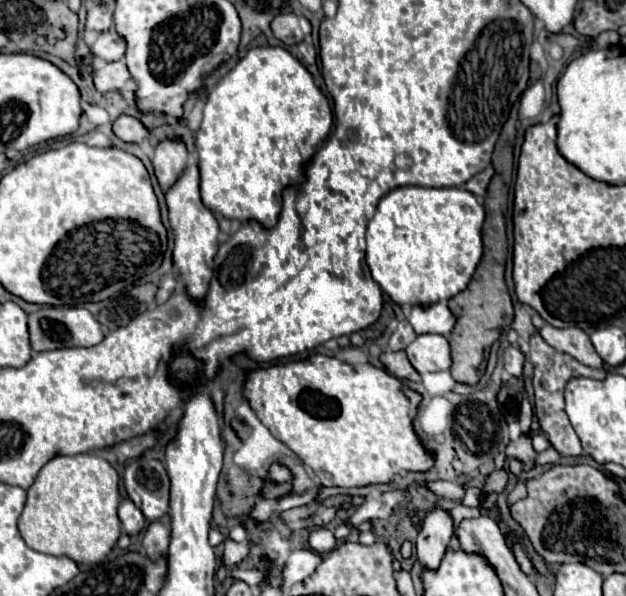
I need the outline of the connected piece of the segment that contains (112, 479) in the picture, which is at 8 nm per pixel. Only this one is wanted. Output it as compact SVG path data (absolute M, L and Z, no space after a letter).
M88 452L74 454L74 456L58 454L42 466L42 470L38 472L38 478L28 488L28 500L26 500L24 512L20 514L18 528L24 542L36 552L44 552L52 556L68 556L78 564L96 564L108 556L108 552L114 548L120 536L122 526L116 514L118 502L120 502L118 474L108 460Z

